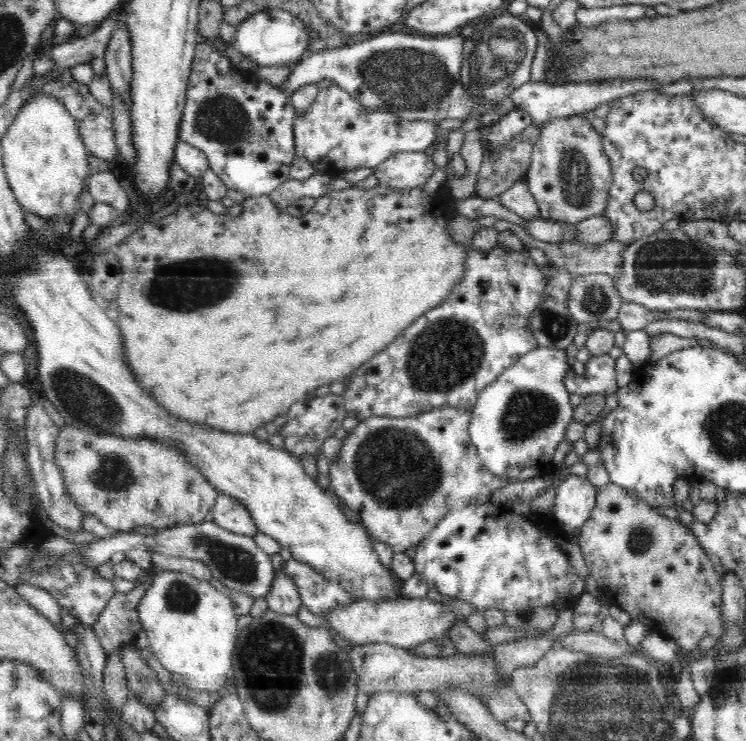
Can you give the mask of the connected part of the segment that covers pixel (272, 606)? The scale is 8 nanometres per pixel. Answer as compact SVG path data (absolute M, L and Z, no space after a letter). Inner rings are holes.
M283 571L276 572L272 588L268 590L268 596L264 599L267 602L268 611L286 616L297 616L298 608L303 602L294 581L290 580Z

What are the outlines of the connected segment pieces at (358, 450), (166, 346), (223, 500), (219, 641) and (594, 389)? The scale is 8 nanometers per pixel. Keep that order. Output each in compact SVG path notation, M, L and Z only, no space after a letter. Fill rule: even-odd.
M436 408L409 418L371 417L360 421L342 440L340 456L329 468L330 487L340 502L358 512L371 539L390 545L395 553L404 553L419 545L451 509L488 503L494 490L511 483L485 468L470 440L470 422L471 411L458 408Z
M377 184L370 189L358 189L349 186L339 191L330 190L327 195L317 199L311 210L301 217L293 217L286 210L276 207L269 195L247 197L241 205L242 212L235 217L228 212L212 213L203 205L179 206L174 213L157 219L156 222L142 224L111 249L118 257L123 272L117 297L120 307L118 324L124 337L125 356L132 373L144 386L144 390L148 390L156 398L156 402L166 406L170 414L182 420L204 422L214 430L253 434L264 424L285 415L296 401L304 400L308 390L342 381L360 364L375 358L380 350L384 350L394 338L402 335L420 316L446 302L453 288L462 281L468 270L466 250L470 244L454 242L448 231L448 222L457 213L456 203L445 187L435 193L426 193L422 191L422 187L393 189Z
M221 493L212 508L213 522L234 533L254 535L258 531L250 511L236 498Z
M163 571L154 578L152 584L147 588L145 595L137 606L137 610L139 621L141 622L144 632L146 632L146 636L149 638L149 646L152 649L154 656L158 658L166 670L169 670L173 675L178 674L178 676L184 676L184 678L188 678L190 682L196 682L200 688L202 688L204 684L206 684L206 686L208 686L208 684L212 686L214 682L225 680L226 674L228 674L228 670L230 670L232 666L233 652L237 640L237 632L239 631L236 629L236 621L238 616L234 612L232 601L228 598L225 589L217 589L214 585L210 584L209 581L198 580L197 578L194 578L194 576L190 576L186 573Z
M608 353L590 357L585 365L584 376L576 374L572 368L568 368L564 376L564 386L575 399L586 394L603 394L607 397L620 389L616 371L617 360Z

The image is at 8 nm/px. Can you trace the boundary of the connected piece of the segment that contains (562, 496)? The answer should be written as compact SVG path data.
M568 475L555 489L555 504L551 512L553 528L561 528L569 534L577 533L596 506L597 488L587 477Z

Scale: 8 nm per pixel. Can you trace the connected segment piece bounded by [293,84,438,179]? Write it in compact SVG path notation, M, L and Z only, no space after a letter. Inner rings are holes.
M335 84L319 90L316 100L303 112L297 112L293 122L295 153L297 158L303 158L324 174L337 179L342 170L354 168L374 169L380 166L386 158L400 152L424 151L436 142L437 121L404 120L394 113L385 110L370 109L360 101L350 96L346 90Z

